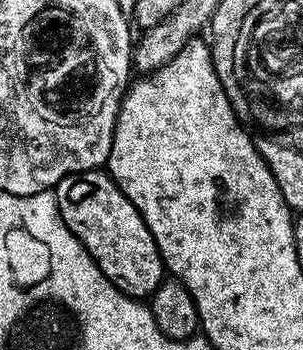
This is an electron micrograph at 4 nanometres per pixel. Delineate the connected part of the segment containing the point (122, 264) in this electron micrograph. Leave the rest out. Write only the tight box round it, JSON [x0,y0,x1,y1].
[54,168,166,298]

